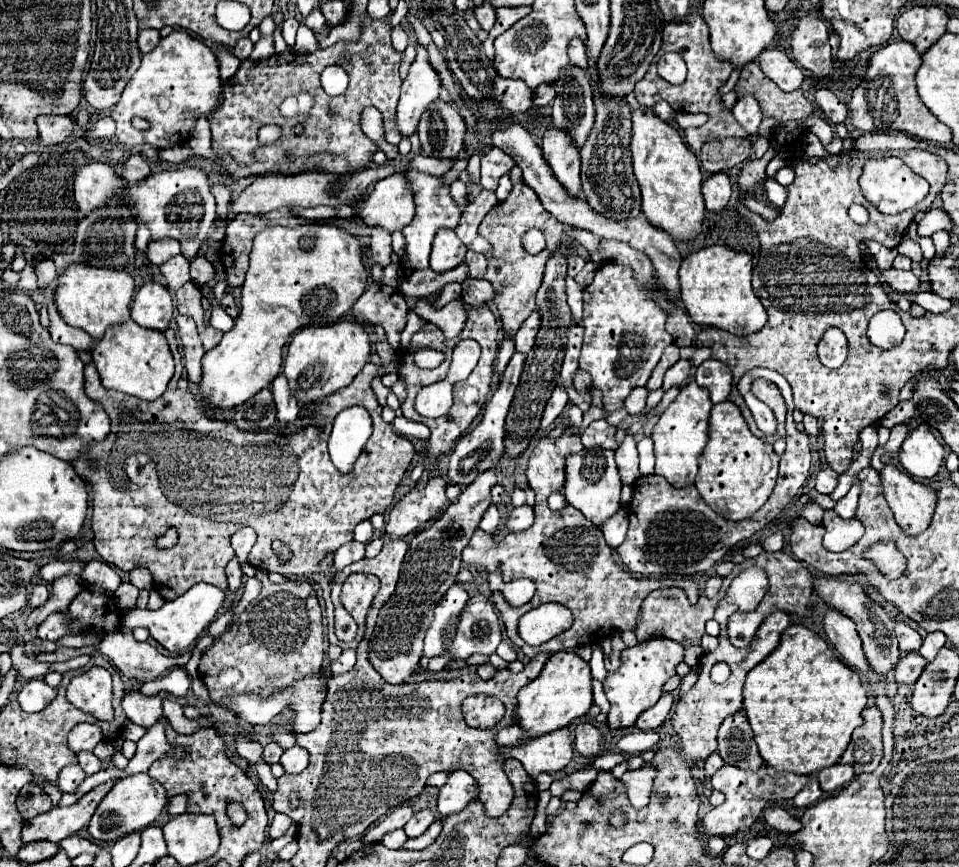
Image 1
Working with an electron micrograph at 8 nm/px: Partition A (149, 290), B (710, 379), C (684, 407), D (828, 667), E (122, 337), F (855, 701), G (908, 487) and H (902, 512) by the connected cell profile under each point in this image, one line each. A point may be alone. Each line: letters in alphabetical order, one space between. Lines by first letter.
A
B
C
D F
E
G H

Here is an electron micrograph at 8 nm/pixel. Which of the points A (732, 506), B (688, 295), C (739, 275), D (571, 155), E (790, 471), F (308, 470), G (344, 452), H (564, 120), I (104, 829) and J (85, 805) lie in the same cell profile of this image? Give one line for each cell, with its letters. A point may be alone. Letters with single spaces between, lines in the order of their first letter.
A
B C
D
E
F
G
H
I
J

